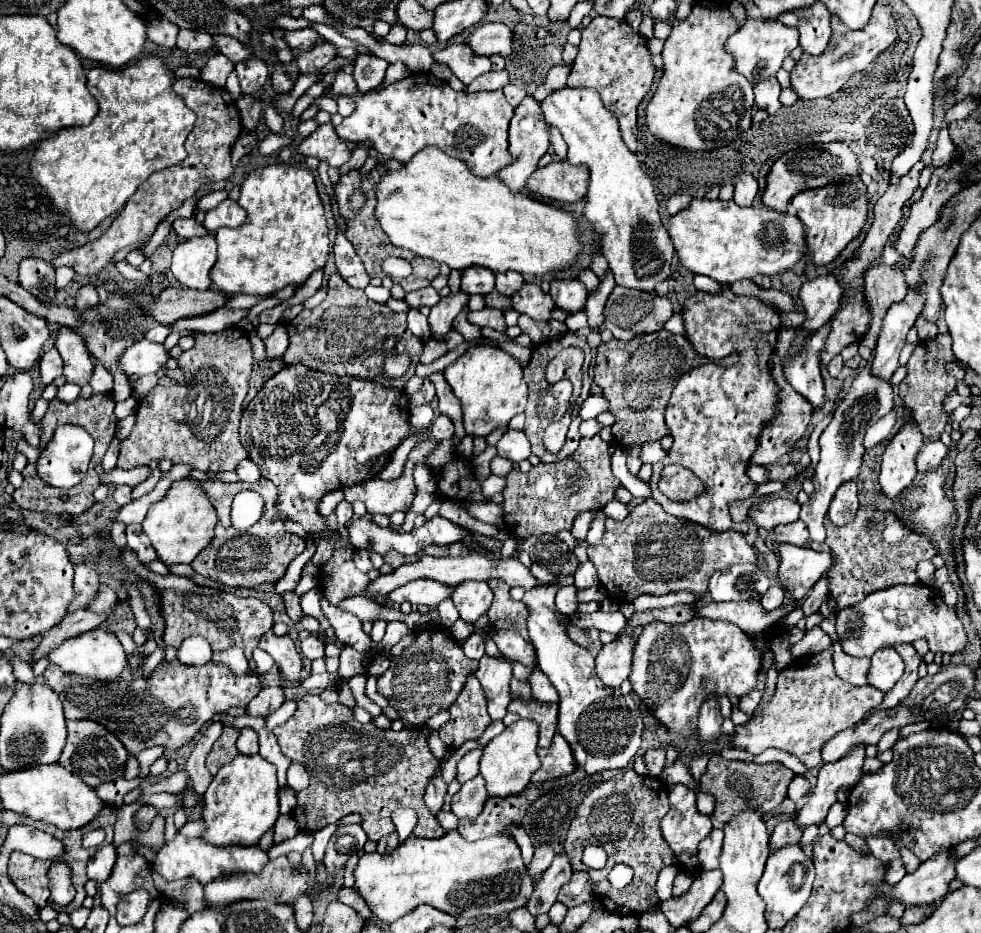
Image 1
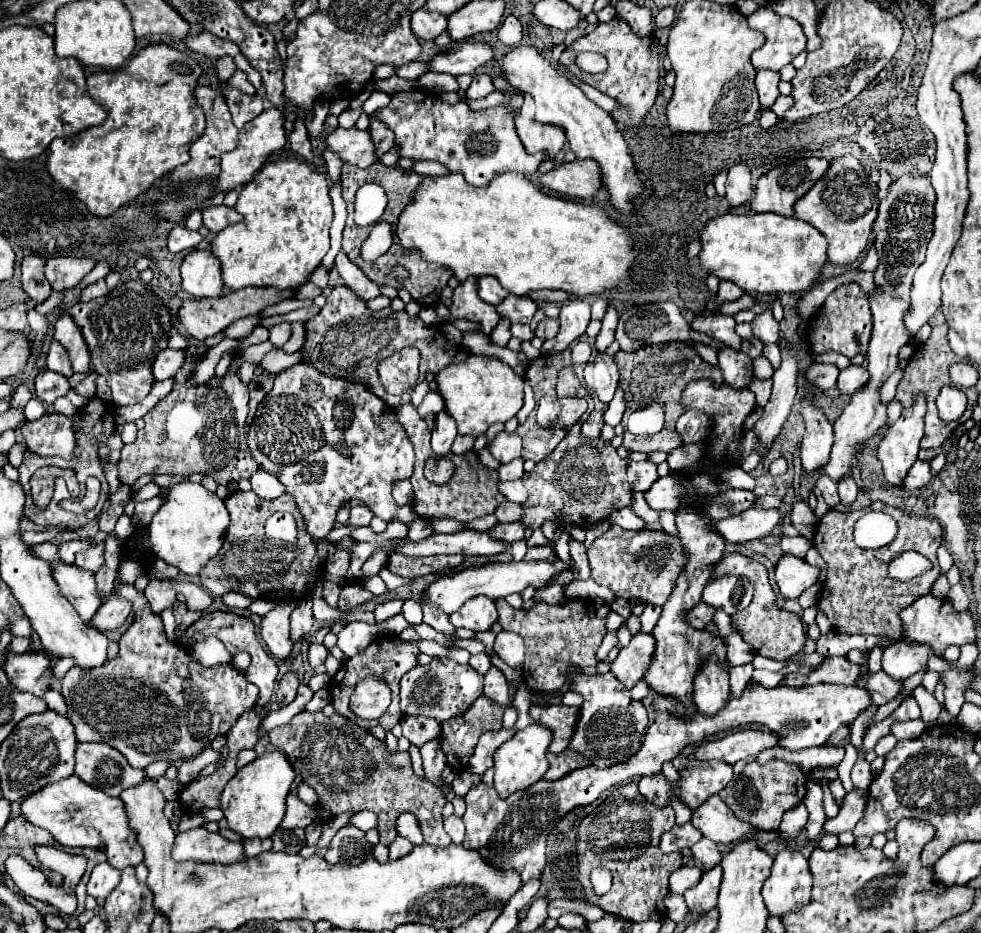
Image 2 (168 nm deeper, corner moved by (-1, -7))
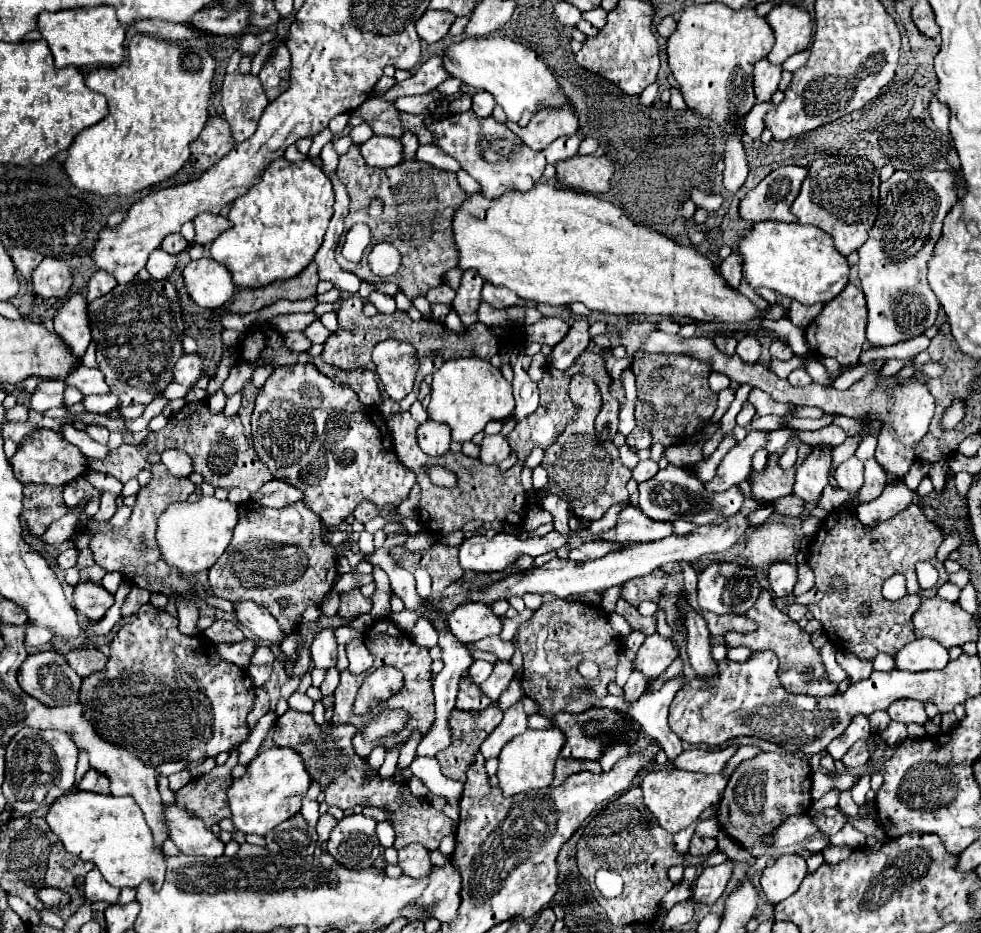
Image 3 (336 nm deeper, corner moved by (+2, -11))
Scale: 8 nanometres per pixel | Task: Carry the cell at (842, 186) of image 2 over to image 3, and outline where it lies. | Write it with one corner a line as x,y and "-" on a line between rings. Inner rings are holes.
827,156
827,158
817,158
809,166
807,180
803,182
801,192
799,192
797,200
793,202
791,212
797,216
797,220
801,224
813,224
813,226
821,228
823,232
827,232
833,238
837,252
841,252
841,256
849,256
857,248
861,248
863,242
867,240
867,232
871,230
871,226
877,218
877,204
879,204
879,176
877,176
875,166
867,158

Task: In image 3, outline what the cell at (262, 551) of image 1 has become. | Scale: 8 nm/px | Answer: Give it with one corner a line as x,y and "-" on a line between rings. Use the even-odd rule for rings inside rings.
303,502
285,506
281,510
261,508
257,504
243,504
239,506
239,520
237,520
237,528
233,530
229,548
209,570
209,584
213,596
217,598
225,598
231,602
253,600
255,604
261,604
281,622
283,632
289,634
297,628
301,612
309,606
319,606
325,594
333,588
333,580
337,578
335,566
337,566
335,548
331,548
323,540
323,528
319,516
313,514
-
279,600
287,600
287,606
281,608

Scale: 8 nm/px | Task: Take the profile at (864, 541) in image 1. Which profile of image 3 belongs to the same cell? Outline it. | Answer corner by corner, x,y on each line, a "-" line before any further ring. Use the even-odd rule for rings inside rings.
909,504
899,514
873,528
861,524
857,514
849,508
833,510
809,542
807,560
815,574
815,586
823,590
823,598
817,604
811,604
809,612
823,624
829,642
835,644
837,650
847,648
861,660
871,660
879,652
895,654
905,644
913,642
915,634
911,616
921,606
923,598
931,598
927,592
933,592
935,596
937,588
949,580
943,564
935,560
937,546
943,542
943,538
943,532
925,518
917,504
-
919,560
927,560
939,570
939,580
931,590
917,586
915,564
-
893,574
903,574
907,578
907,596
899,600
887,600
881,594
883,582
-
835,578
843,578
847,582
845,590
831,588
-
863,606
867,608
867,614
863,614

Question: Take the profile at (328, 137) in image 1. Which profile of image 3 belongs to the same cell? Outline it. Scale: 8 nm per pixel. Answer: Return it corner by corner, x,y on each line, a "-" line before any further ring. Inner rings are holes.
373,136
367,142
359,144
361,156
369,168
389,168
399,164
401,158
401,142
397,138

